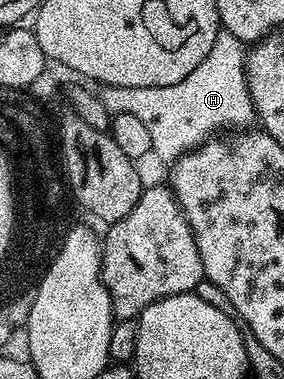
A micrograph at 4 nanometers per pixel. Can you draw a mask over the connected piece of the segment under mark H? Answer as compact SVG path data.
M220 28L205 61L176 85L103 87L98 97L110 116L130 113L140 118L152 137L154 158L169 165L222 132L219 131L222 128L241 131L254 122L255 106L248 91L246 52L246 46L239 38Z

